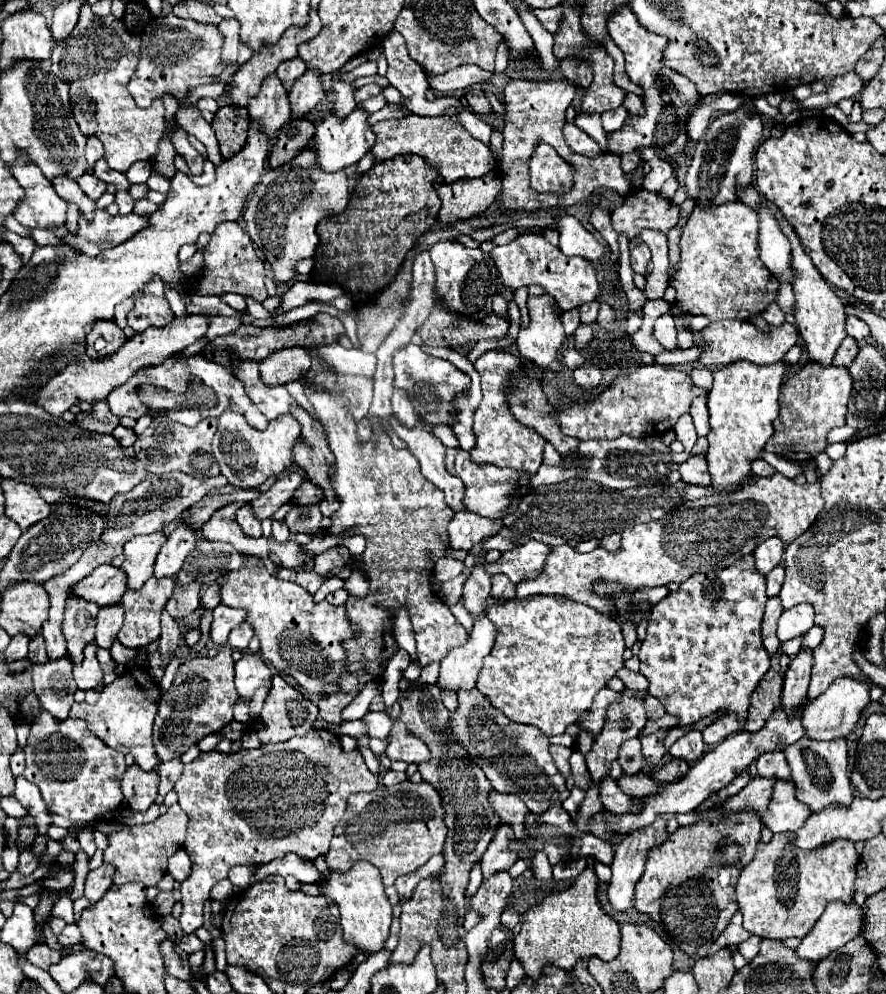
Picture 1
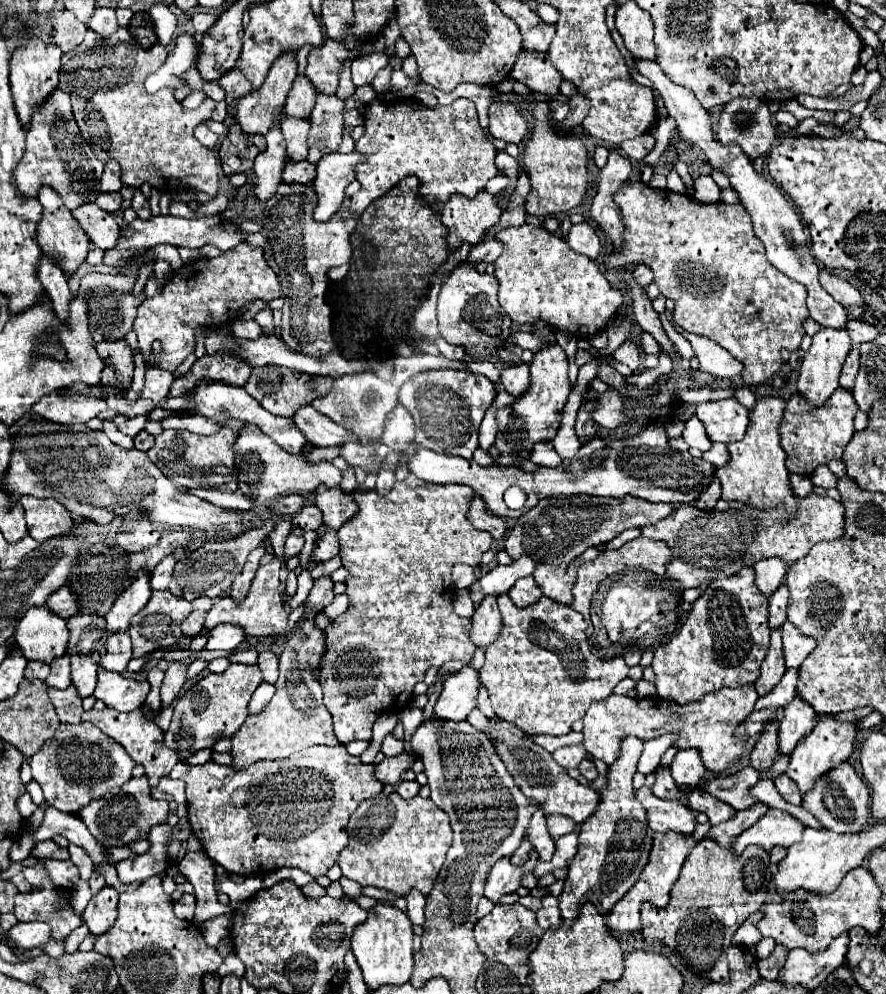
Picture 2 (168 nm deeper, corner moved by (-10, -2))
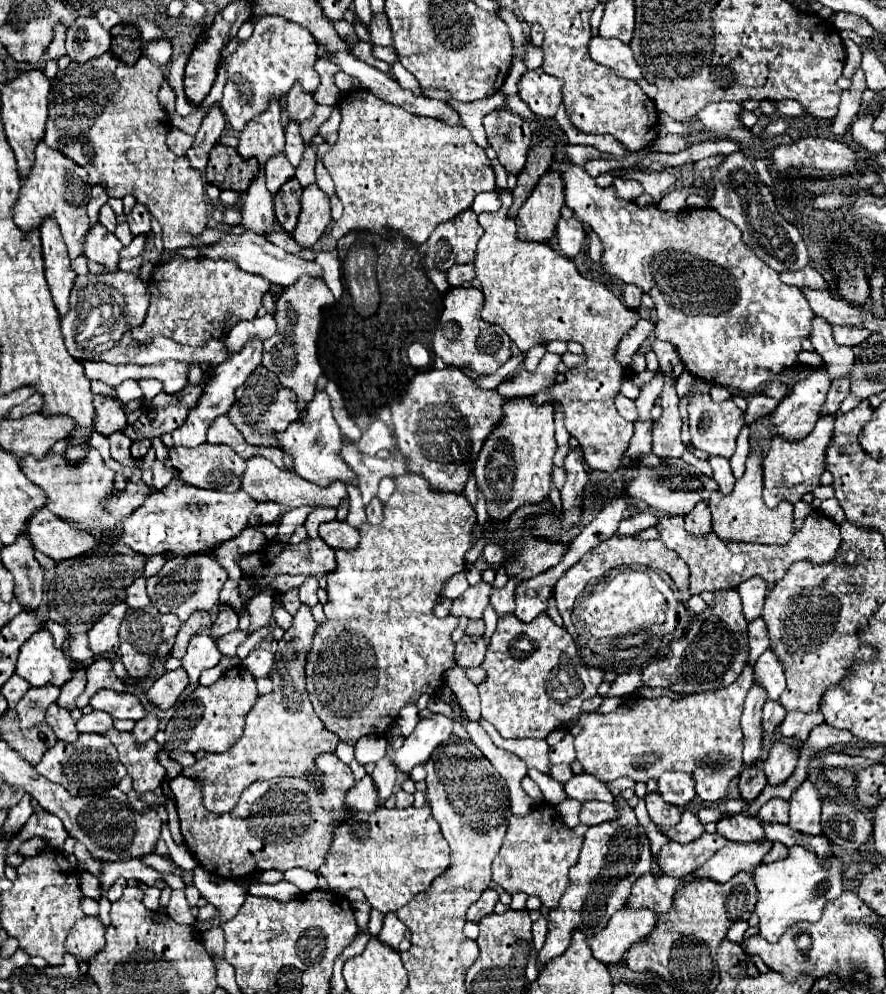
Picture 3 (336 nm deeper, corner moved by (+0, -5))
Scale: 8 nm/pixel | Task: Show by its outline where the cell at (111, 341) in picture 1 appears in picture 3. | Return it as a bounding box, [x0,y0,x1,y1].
[93,394,127,436]

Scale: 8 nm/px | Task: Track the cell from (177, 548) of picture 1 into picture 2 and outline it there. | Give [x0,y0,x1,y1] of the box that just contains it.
[149,555,177,591]

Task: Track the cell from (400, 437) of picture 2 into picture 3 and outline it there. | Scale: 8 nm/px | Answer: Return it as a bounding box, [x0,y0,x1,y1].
[357,418,395,456]

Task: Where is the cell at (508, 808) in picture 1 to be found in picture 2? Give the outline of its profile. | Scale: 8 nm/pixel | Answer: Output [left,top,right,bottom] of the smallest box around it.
[537,895,563,931]

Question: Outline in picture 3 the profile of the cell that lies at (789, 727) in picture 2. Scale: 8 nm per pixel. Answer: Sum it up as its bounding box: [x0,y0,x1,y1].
[763,740,799,784]

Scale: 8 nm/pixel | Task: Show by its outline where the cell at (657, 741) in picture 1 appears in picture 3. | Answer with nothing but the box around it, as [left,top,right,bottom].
[645,792,681,826]

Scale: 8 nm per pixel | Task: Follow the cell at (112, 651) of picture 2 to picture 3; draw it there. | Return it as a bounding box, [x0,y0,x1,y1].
[77,658,127,708]

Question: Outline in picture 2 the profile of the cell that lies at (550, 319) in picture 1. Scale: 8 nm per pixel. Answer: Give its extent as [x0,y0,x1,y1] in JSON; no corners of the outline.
[495,345,571,467]

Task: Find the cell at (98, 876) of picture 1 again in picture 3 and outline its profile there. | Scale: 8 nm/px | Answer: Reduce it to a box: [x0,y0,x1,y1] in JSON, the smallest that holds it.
[65,916,105,960]

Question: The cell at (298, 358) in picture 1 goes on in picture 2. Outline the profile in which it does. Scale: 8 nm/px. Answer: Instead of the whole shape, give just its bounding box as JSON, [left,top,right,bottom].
[243,365,333,417]

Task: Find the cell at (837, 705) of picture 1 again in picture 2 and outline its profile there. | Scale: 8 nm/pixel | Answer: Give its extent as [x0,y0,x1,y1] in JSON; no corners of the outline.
[785,715,859,797]

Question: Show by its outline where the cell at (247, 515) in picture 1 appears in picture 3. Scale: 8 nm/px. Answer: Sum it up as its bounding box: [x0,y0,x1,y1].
[213,604,239,638]

